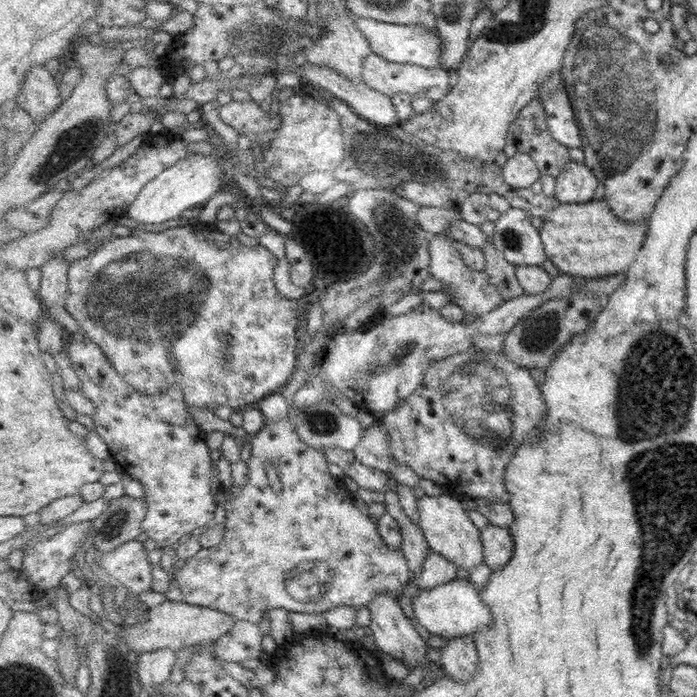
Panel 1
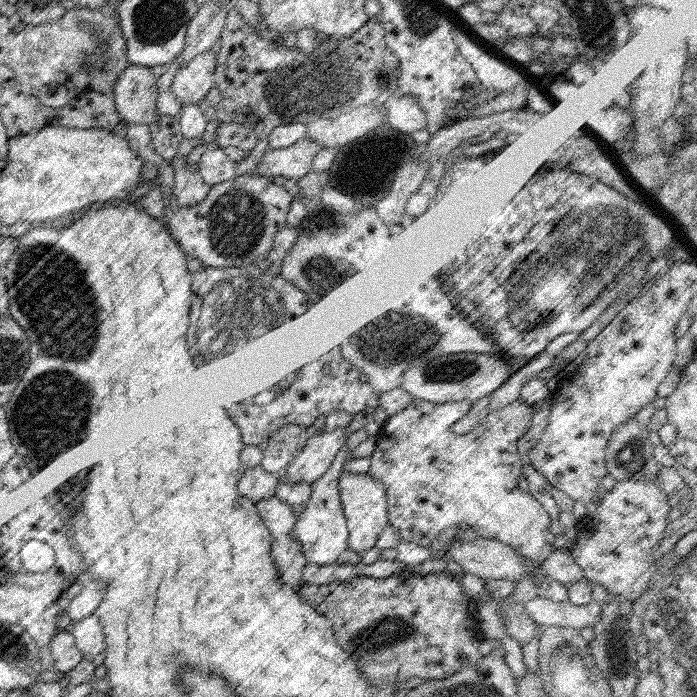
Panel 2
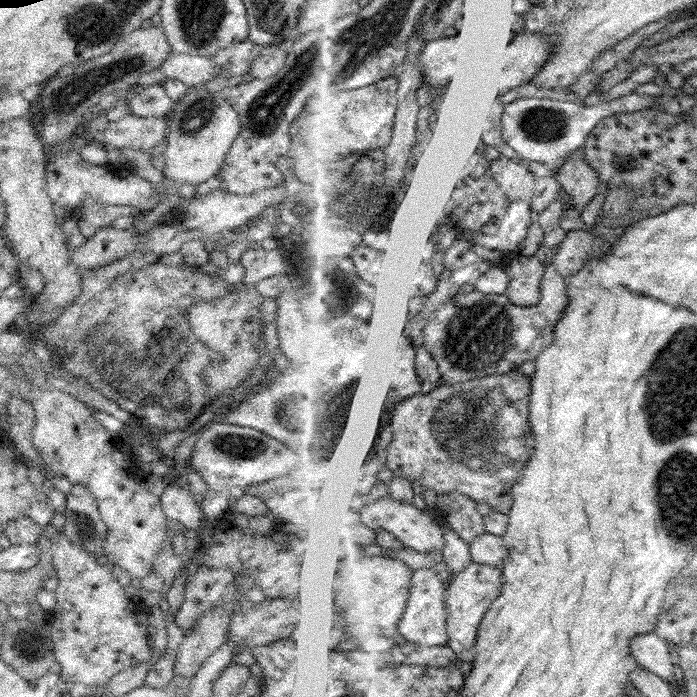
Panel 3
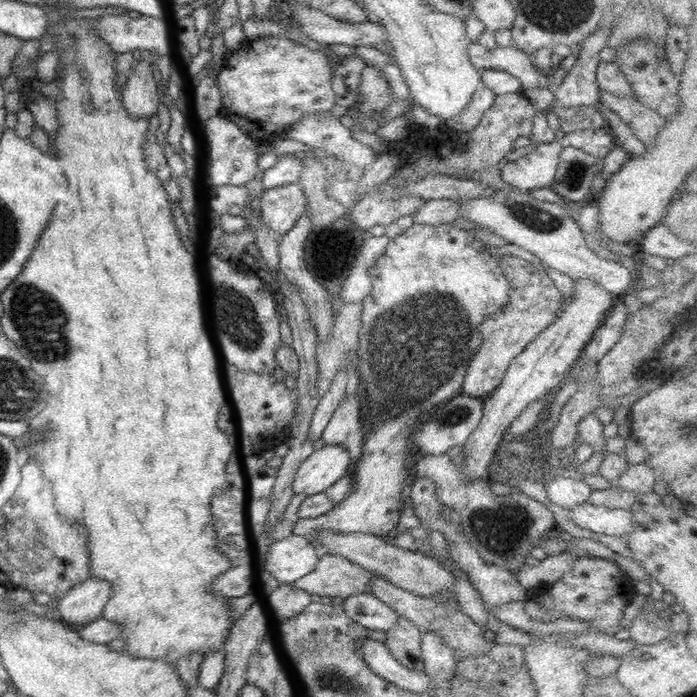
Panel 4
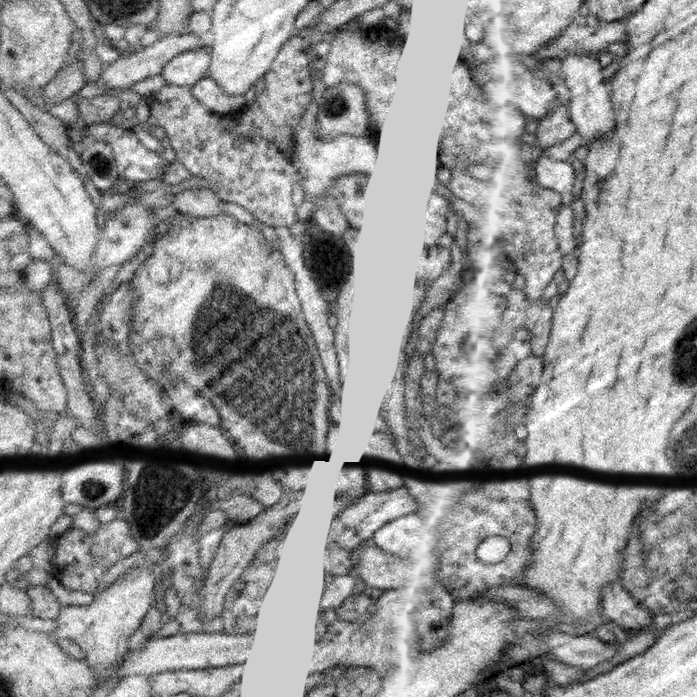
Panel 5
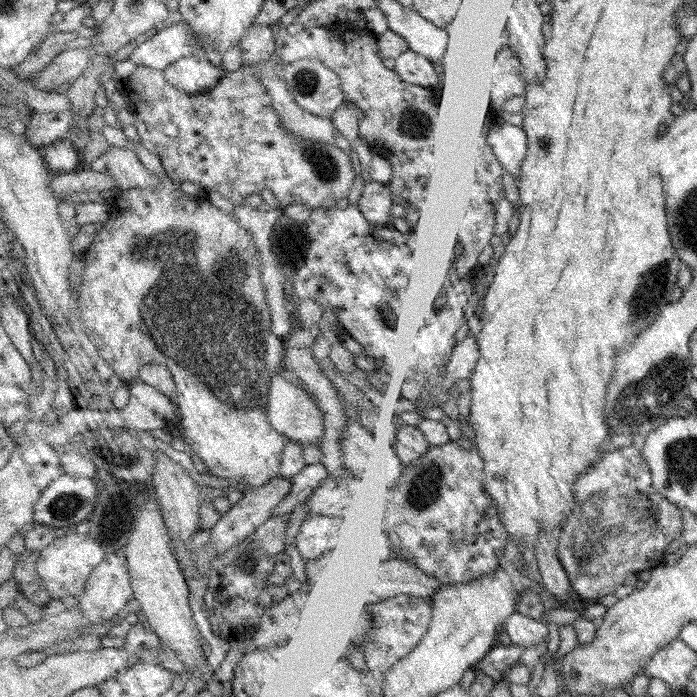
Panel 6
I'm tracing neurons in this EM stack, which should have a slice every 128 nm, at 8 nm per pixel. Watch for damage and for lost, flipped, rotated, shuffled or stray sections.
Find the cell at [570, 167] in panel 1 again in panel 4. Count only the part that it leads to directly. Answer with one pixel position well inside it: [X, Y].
[141, 96]

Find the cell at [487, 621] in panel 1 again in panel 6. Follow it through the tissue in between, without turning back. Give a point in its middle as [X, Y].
[318, 534]

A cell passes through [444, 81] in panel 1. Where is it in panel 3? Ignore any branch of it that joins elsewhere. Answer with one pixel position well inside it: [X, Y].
[345, 123]

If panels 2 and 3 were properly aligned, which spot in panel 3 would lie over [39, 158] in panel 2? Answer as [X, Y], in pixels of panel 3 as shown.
[682, 246]

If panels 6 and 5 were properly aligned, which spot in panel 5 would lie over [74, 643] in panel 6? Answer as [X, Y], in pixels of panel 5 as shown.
[110, 639]

